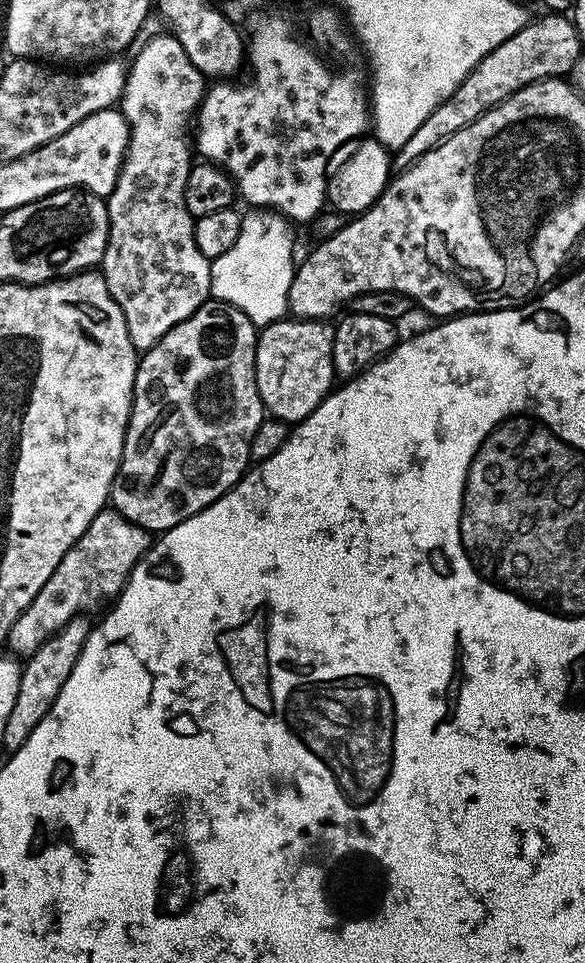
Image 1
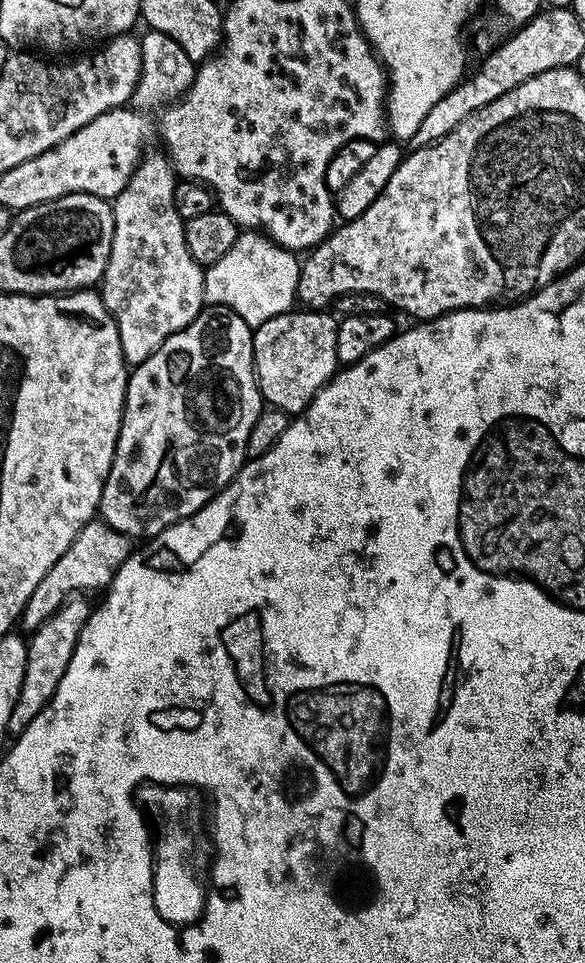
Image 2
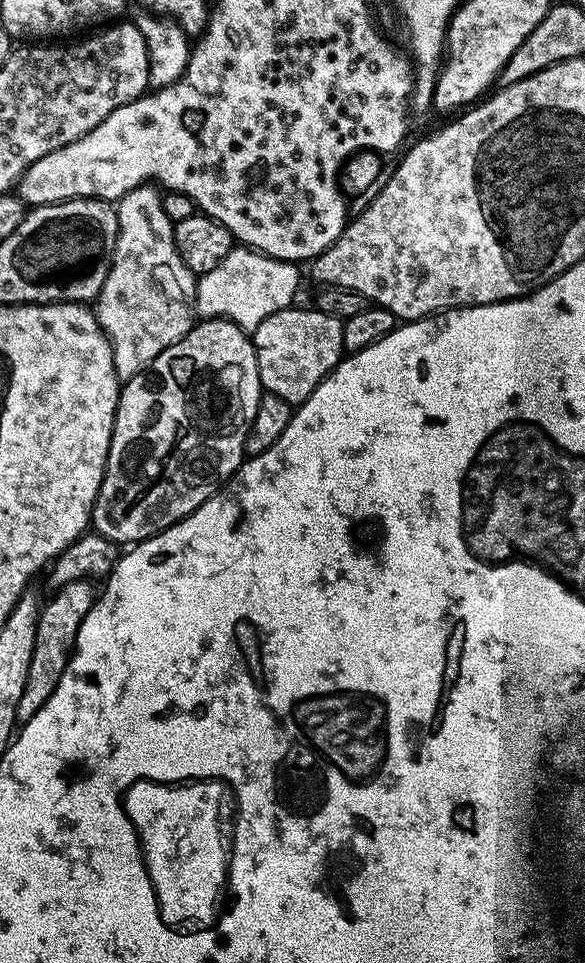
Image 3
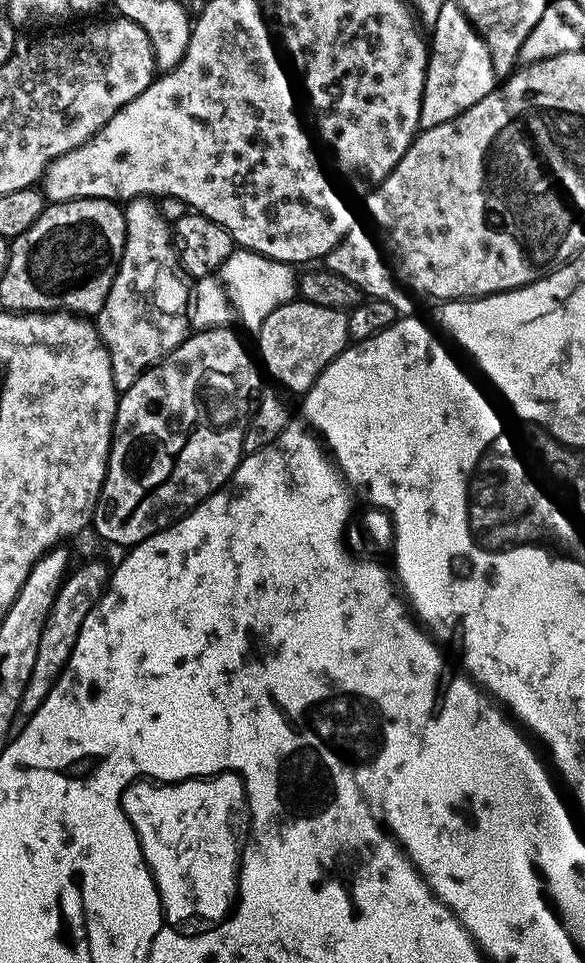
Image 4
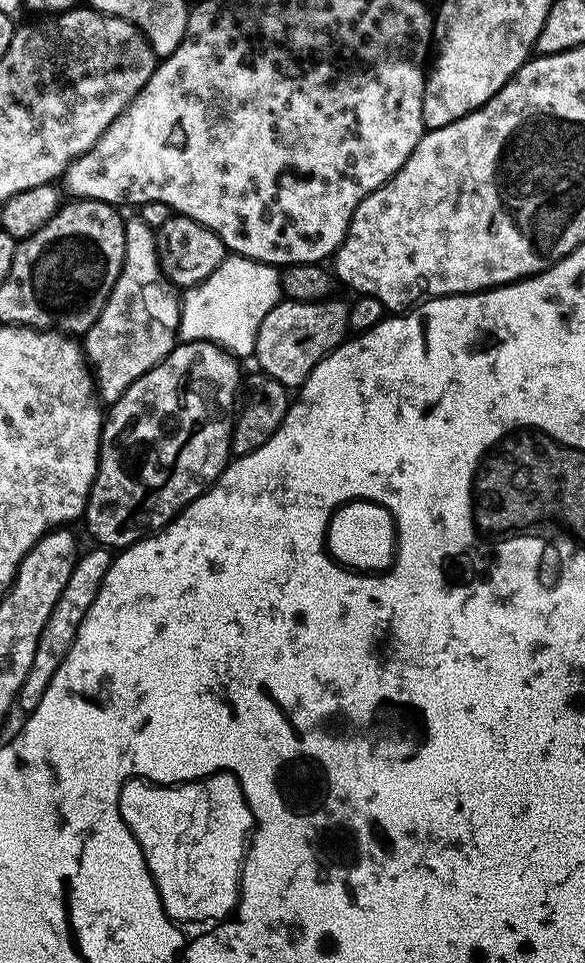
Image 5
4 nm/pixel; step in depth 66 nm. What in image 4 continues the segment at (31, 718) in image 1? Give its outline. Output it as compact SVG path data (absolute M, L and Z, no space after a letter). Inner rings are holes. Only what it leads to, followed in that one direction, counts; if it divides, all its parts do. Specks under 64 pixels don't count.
M88 560L71 569L64 578L64 585L54 598L54 606L42 626L42 638L38 638L38 658L34 658L34 670L30 670L30 678L24 687L20 699L20 712L31 714L42 706L42 702L50 694L56 680L68 665L70 654L74 650L74 642L78 642L78 630L82 630L82 622L86 622L86 614L99 602L106 591L110 579L109 565L100 560Z

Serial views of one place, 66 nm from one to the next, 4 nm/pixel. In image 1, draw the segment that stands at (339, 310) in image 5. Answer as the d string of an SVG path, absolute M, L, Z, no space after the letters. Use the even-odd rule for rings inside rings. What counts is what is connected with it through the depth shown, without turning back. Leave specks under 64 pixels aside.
M285 318L265 324L256 338L256 389L269 417L295 426L333 391L335 327L322 320Z

